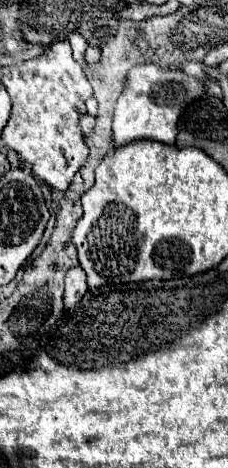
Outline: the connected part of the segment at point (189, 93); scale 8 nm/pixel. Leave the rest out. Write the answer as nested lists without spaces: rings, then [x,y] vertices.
[[[151,63],[135,65],[129,73],[127,87],[115,105],[113,145],[121,147],[125,143],[139,141],[139,139],[153,139],[153,141],[173,145],[175,135],[177,135],[177,119],[179,119],[181,107],[203,97],[205,93],[207,89],[197,79],[181,71],[161,69]]]

